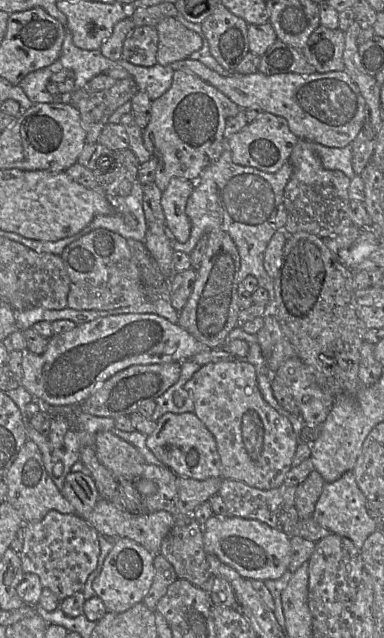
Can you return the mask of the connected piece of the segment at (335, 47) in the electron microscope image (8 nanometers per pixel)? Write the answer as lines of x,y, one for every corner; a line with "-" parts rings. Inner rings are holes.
319,25
308,38
302,53
316,72
327,73
345,70
343,52
344,32

